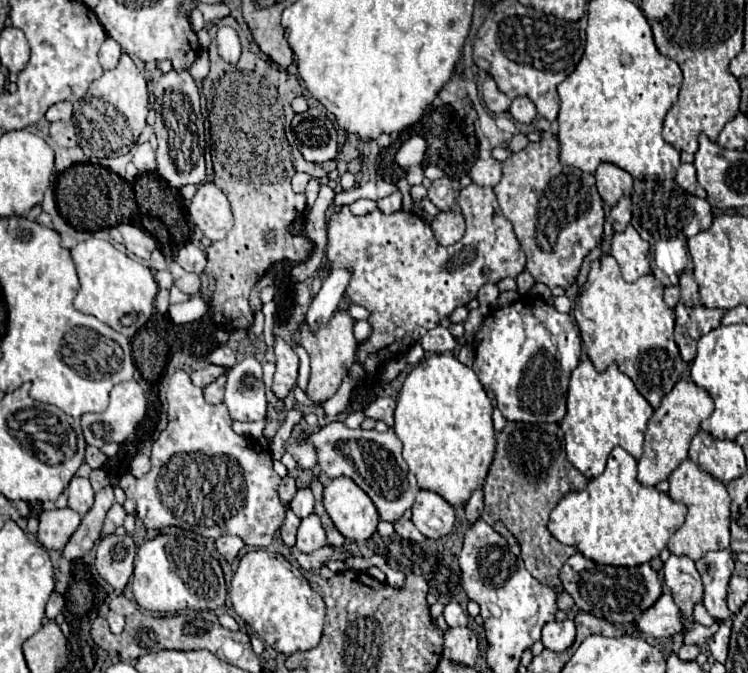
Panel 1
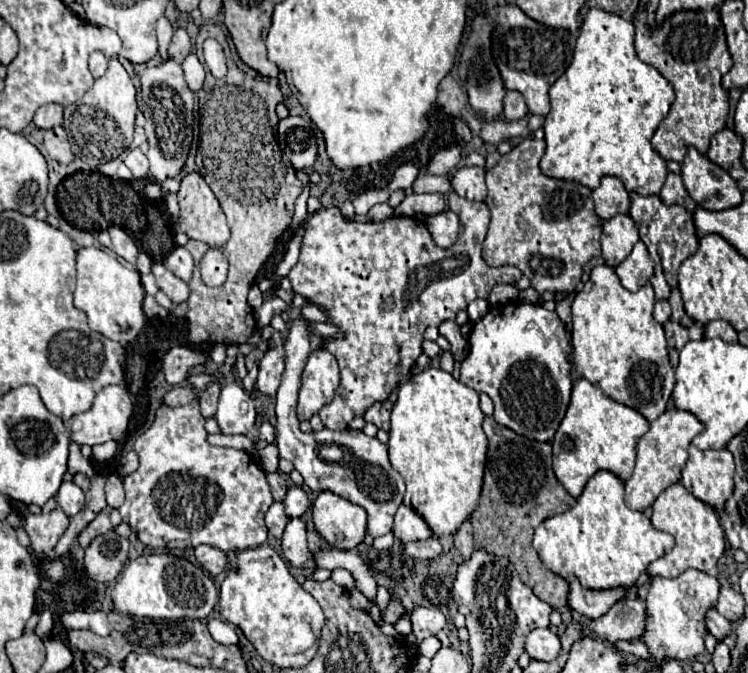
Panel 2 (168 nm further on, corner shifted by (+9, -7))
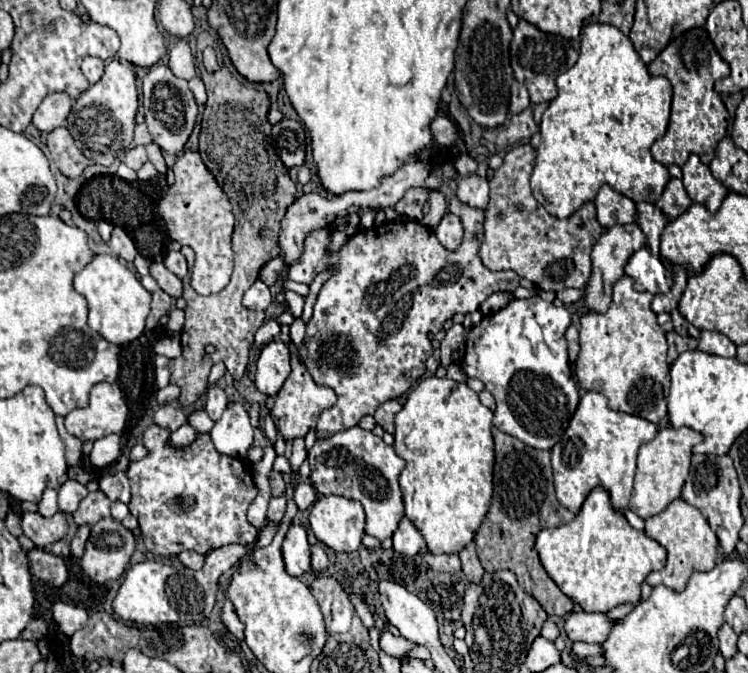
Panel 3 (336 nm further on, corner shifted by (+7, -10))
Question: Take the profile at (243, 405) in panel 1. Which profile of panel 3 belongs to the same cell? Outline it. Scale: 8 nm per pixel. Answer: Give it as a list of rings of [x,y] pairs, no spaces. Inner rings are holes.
[[[239,403],[229,405],[223,417],[215,421],[215,427],[209,435],[219,453],[245,459],[249,447],[253,445],[253,427],[249,423],[247,409]]]

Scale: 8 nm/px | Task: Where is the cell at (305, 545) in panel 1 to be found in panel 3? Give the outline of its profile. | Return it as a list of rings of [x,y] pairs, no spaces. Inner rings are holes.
[[[291,525],[285,541],[283,541],[283,561],[285,569],[291,577],[301,577],[305,571],[309,571],[309,561],[311,561],[311,549],[307,543],[307,533],[301,525]]]

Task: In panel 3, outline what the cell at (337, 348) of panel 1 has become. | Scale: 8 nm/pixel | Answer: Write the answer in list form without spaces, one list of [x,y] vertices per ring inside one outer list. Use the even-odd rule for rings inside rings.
[[[289,345],[289,351],[291,351],[291,375],[287,377],[281,391],[277,393],[275,405],[271,409],[271,417],[277,425],[277,431],[285,441],[305,437],[309,433],[309,429],[315,427],[319,413],[333,407],[333,403],[337,401],[337,395],[333,395],[333,391],[329,391],[329,387],[317,387],[313,383],[313,379],[309,379],[309,371],[305,371],[305,365],[297,359],[297,351],[293,345]]]

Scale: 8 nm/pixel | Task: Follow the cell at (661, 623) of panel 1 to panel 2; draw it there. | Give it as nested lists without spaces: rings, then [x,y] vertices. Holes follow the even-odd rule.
[[[631,594],[617,602],[605,616],[599,620],[591,620],[587,624],[587,630],[597,638],[601,636],[609,644],[615,644],[617,640],[629,640],[637,642],[645,634],[645,622],[647,622],[647,604],[637,598],[637,594]]]

